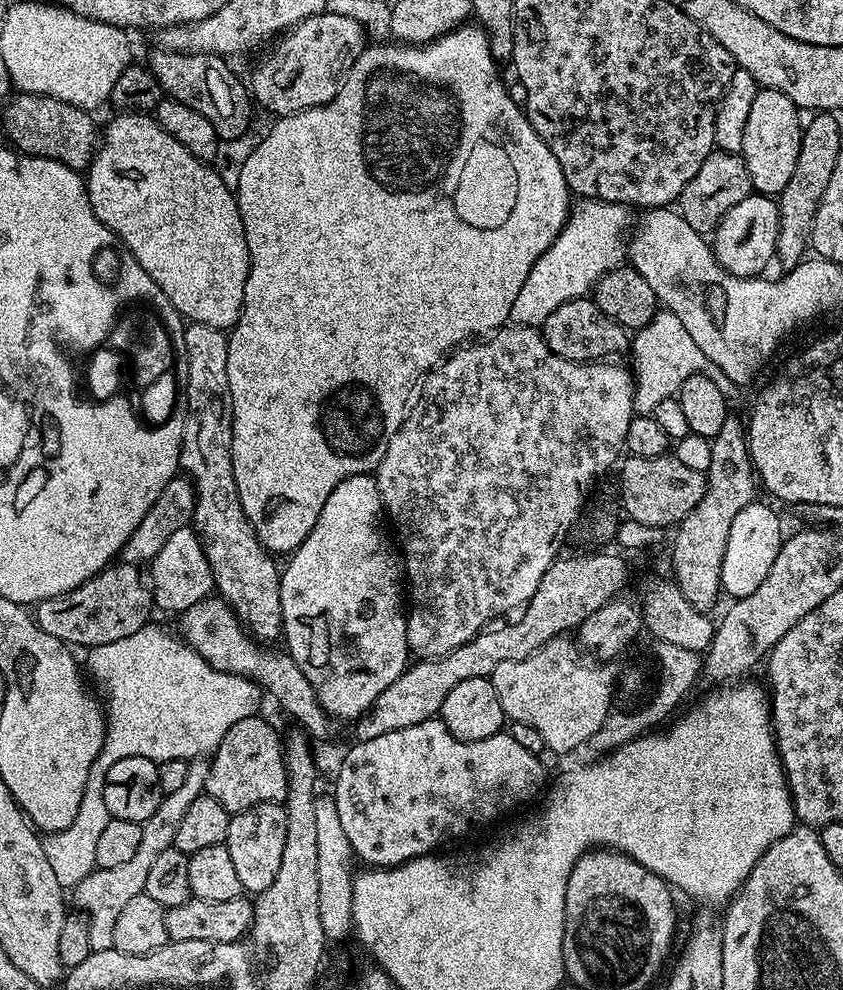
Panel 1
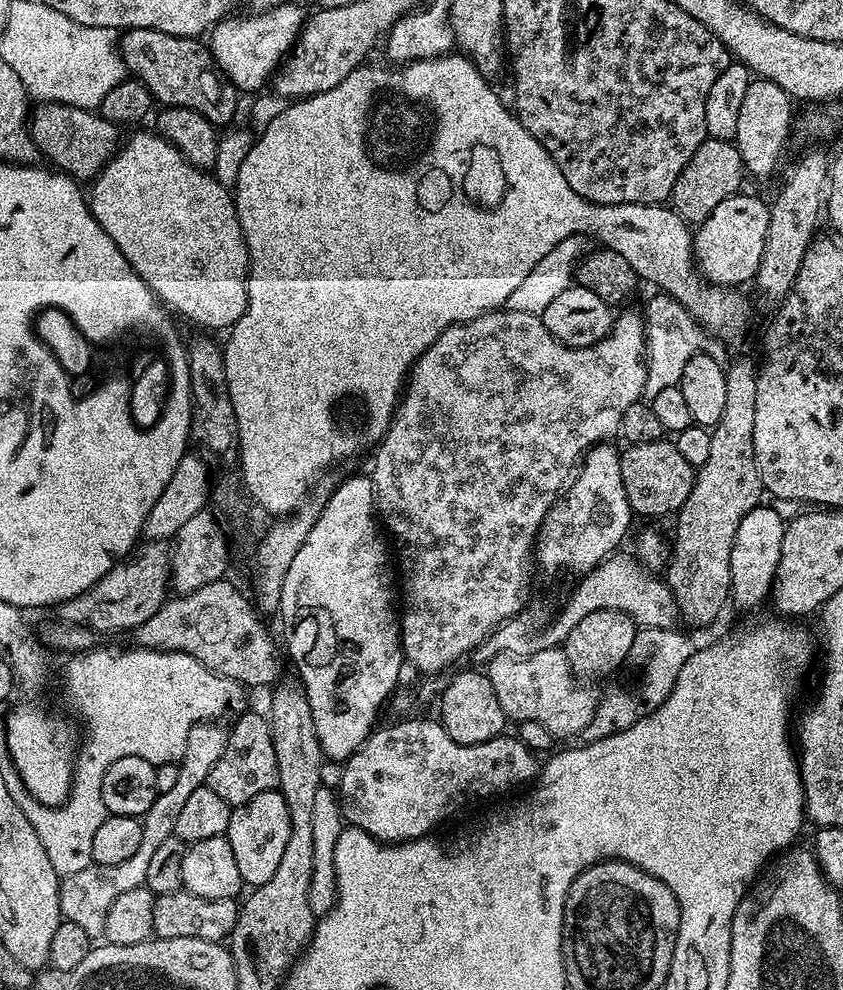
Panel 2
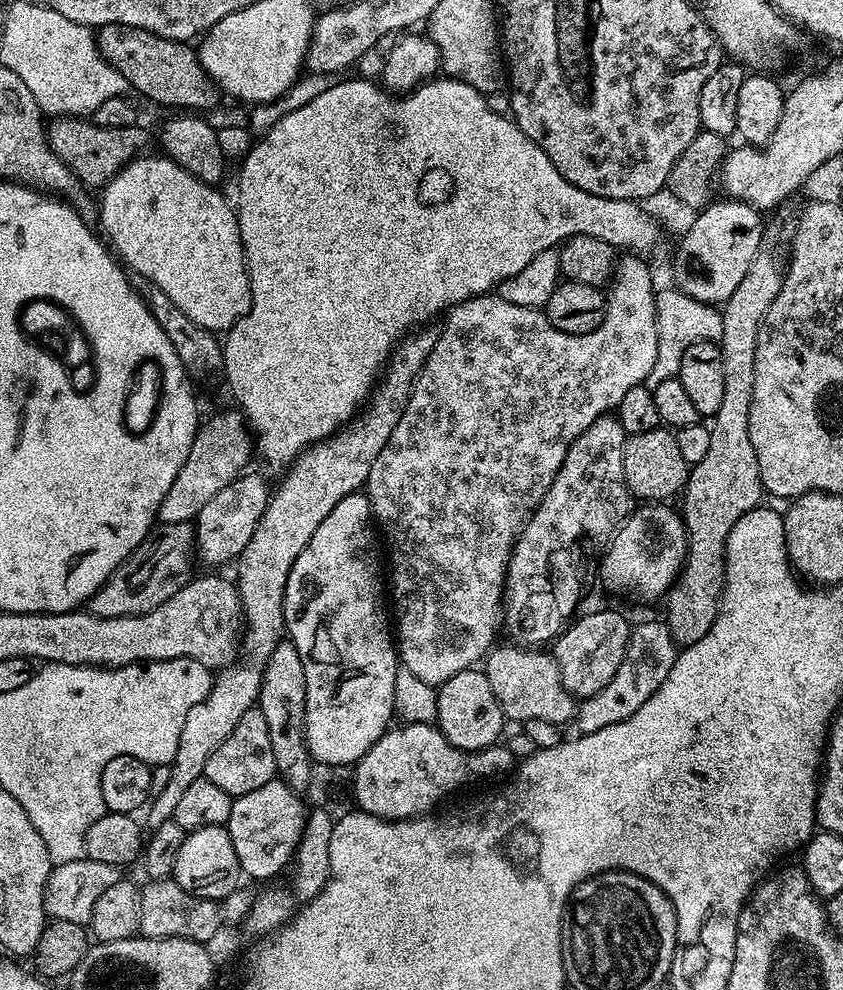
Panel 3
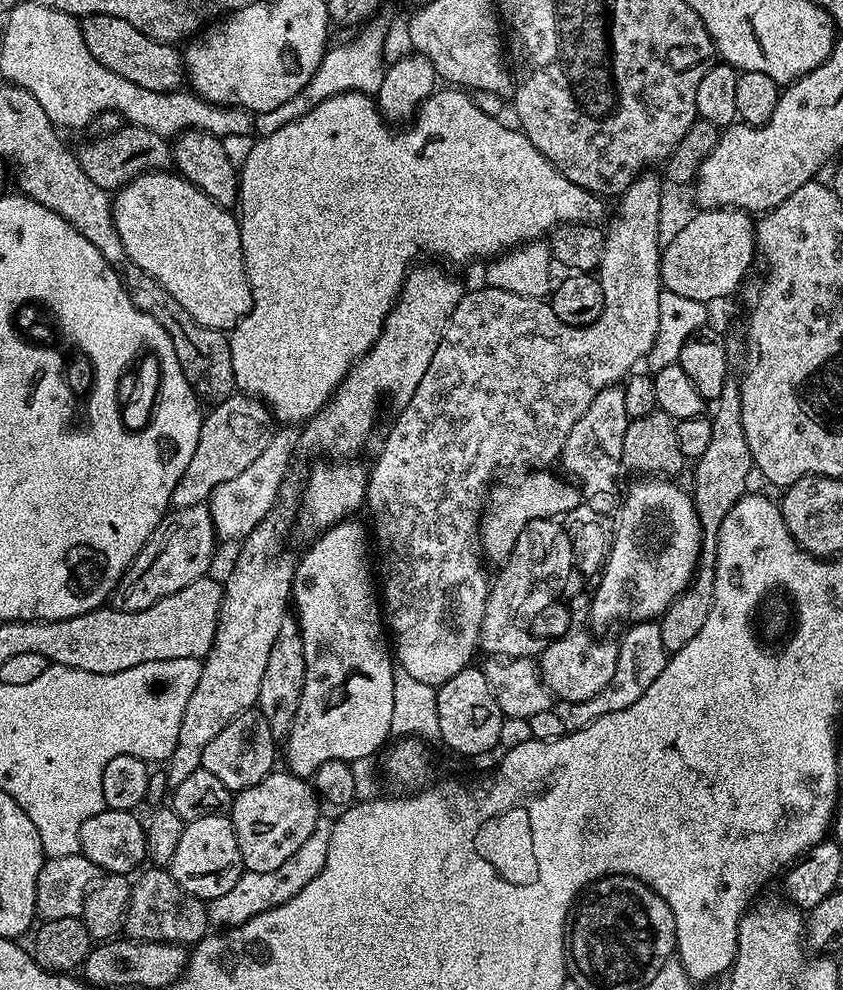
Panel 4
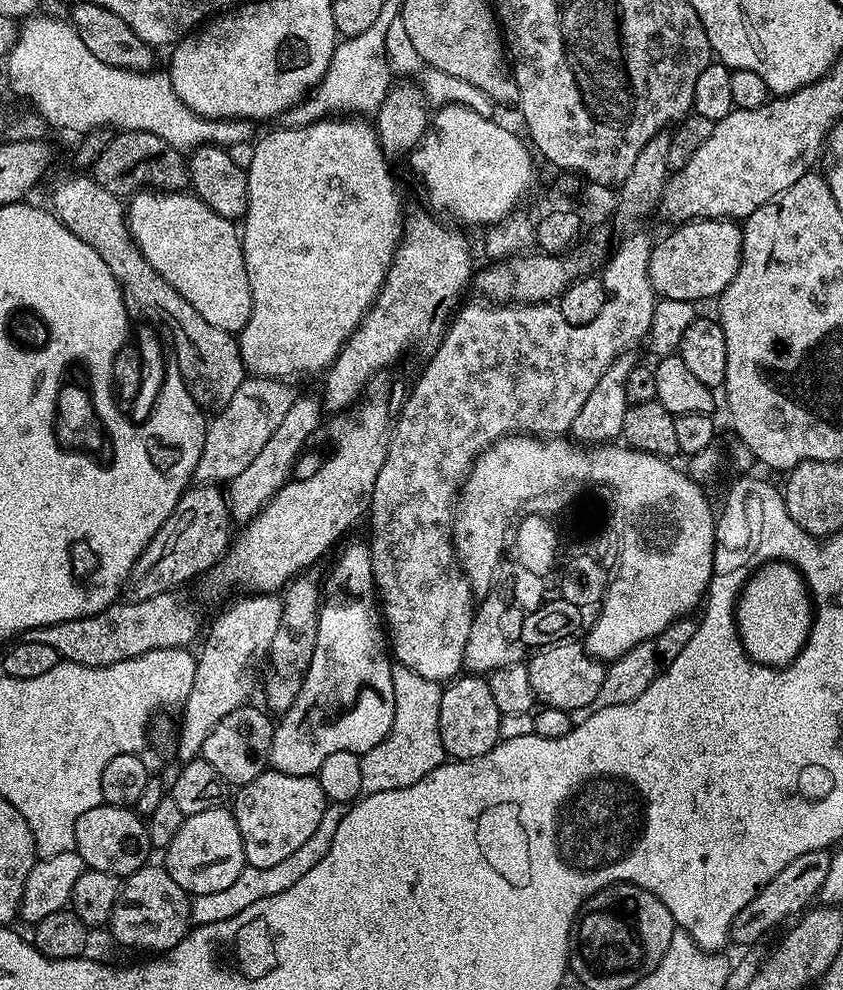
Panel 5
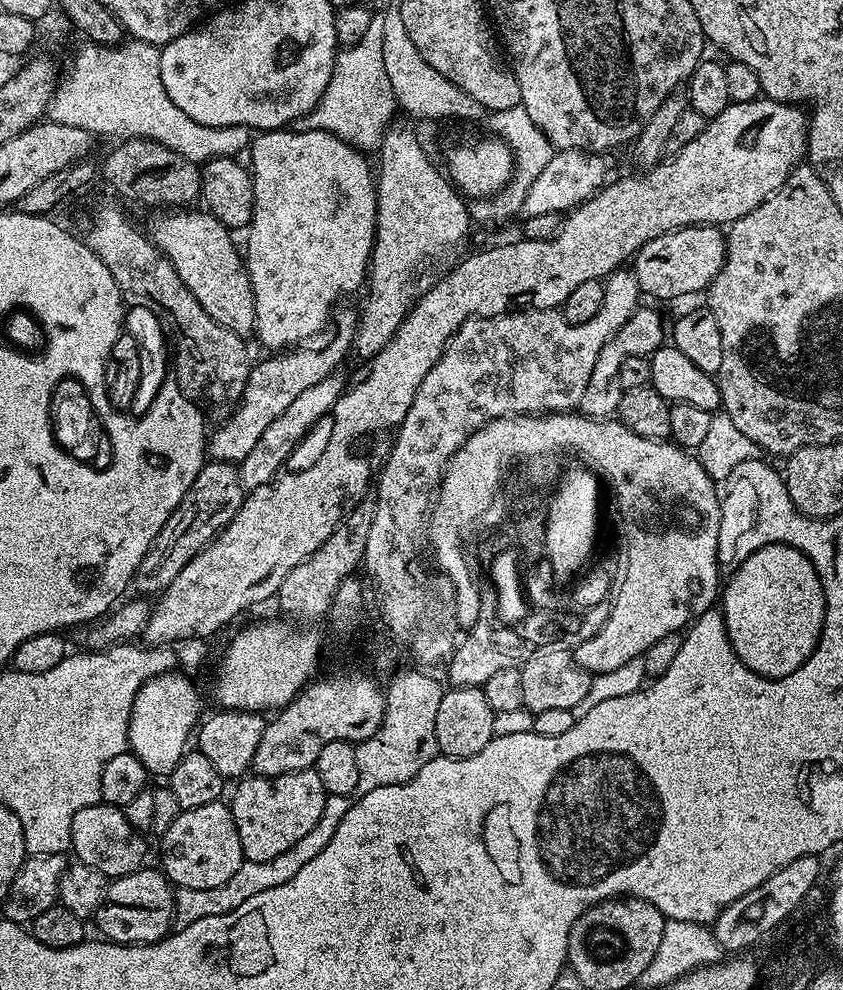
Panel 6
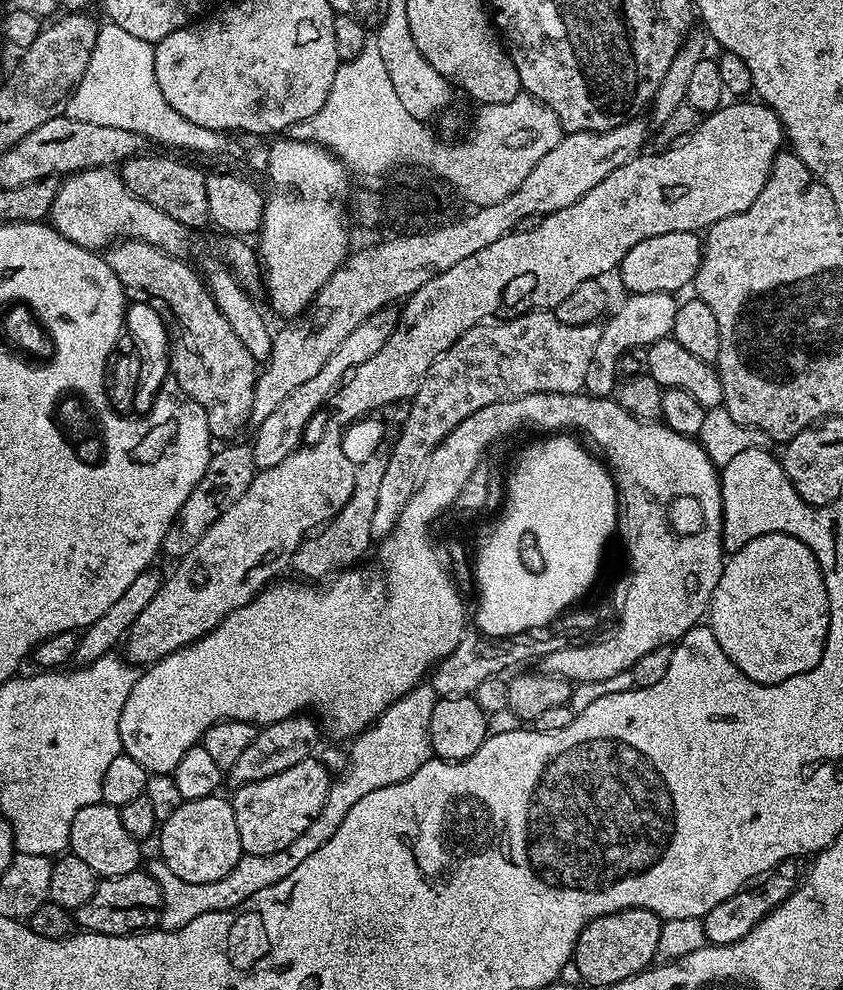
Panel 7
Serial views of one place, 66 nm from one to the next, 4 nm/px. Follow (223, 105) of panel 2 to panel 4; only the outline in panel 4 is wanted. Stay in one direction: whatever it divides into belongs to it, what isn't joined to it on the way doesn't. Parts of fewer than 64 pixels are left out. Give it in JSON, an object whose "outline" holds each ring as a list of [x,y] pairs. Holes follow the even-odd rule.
{"outline":[[[94,14],[83,17],[79,25],[82,42],[86,42],[86,50],[90,50],[92,57],[102,66],[106,66],[106,70],[118,74],[118,78],[126,78],[126,82],[134,82],[134,86],[142,86],[142,90],[165,94],[175,93],[181,87],[179,84],[185,83],[186,73],[181,49],[171,43],[150,38],[145,32],[130,26],[126,18]]]}

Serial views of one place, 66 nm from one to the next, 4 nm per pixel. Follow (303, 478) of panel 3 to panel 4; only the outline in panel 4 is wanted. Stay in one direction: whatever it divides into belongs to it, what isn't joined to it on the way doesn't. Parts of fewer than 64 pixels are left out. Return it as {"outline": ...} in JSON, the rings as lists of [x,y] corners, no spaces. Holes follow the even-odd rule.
{"outline":[[[413,267],[404,277],[404,285],[400,288],[400,296],[386,318],[384,329],[374,346],[360,360],[353,364],[344,381],[334,390],[334,394],[324,403],[324,409],[303,425],[298,436],[298,448],[303,452],[321,452],[328,458],[356,458],[364,448],[364,443],[372,436],[372,427],[380,416],[380,403],[389,396],[393,409],[405,408],[414,398],[414,390],[418,390],[418,382],[426,374],[430,361],[434,359],[434,350],[438,350],[438,342],[442,342],[442,334],[446,330],[446,322],[450,322],[450,314],[454,314],[454,306],[464,297],[466,288],[452,276],[447,276],[440,268]],[[286,482],[280,487],[280,498],[276,501],[275,506],[266,514],[266,518],[262,518],[262,522],[258,522],[258,526],[254,526],[254,530],[250,530],[250,534],[239,545],[240,553],[236,556],[236,561],[232,564],[232,573],[228,576],[228,581],[223,581],[222,587],[224,589],[224,597],[220,603],[220,617],[216,623],[216,637],[212,643],[212,649],[208,655],[203,657],[200,666],[200,677],[198,678],[198,686],[194,686],[194,694],[190,694],[190,702],[186,702],[186,710],[182,714],[182,726],[178,726],[178,742],[174,746],[174,754],[168,761],[166,761],[166,771],[168,773],[168,787],[169,789],[176,788],[180,782],[190,774],[194,774],[194,770],[200,768],[202,762],[202,754],[206,751],[206,746],[211,740],[222,731],[222,726],[226,726],[226,722],[230,722],[234,718],[238,718],[238,714],[256,708],[256,699],[258,698],[258,690],[262,686],[262,673],[266,670],[266,662],[270,658],[270,649],[274,646],[274,638],[278,638],[278,629],[282,626],[282,618],[289,615],[290,601],[292,599],[292,579],[296,576],[296,566],[298,563],[297,557],[291,556],[290,553],[284,552],[284,539],[288,536],[288,531],[291,530],[292,524],[294,528],[294,521],[298,516],[298,501],[301,499],[302,492],[298,487],[295,488],[292,482]]]}

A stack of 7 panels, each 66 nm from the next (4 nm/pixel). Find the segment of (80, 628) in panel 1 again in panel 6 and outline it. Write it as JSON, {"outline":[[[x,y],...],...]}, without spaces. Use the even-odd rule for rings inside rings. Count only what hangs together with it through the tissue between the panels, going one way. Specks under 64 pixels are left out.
{"outline":[[[224,460],[205,463],[198,478],[194,478],[190,490],[186,490],[182,502],[178,502],[174,514],[170,514],[166,526],[162,526],[146,558],[142,558],[140,571],[136,573],[134,581],[134,588],[140,591],[137,593],[159,594],[166,586],[170,586],[170,582],[178,578],[182,566],[186,566],[232,521],[234,514],[238,514],[245,495],[246,489],[240,483],[240,470],[236,464],[228,464]]]}

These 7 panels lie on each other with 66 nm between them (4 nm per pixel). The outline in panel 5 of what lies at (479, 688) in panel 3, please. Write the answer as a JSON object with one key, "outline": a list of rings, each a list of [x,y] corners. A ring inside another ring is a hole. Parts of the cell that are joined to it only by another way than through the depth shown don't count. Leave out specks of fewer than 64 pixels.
{"outline":[[[464,674],[453,679],[444,688],[440,733],[444,751],[449,757],[457,760],[477,760],[479,756],[489,752],[502,739],[500,720],[502,721],[502,713],[498,710],[498,702],[494,702],[494,694],[490,694],[490,686],[483,675]]]}

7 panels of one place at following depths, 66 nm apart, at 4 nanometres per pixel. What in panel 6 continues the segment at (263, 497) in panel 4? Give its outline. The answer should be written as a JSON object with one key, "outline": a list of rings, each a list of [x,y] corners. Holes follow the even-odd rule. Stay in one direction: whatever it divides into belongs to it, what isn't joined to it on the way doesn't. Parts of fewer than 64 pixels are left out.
{"outline":[[[333,374],[322,378],[322,382],[318,382],[318,386],[314,386],[310,390],[302,390],[302,394],[298,394],[298,398],[294,398],[294,402],[290,402],[290,406],[279,418],[274,418],[274,422],[270,422],[270,427],[263,432],[262,438],[258,438],[258,446],[254,446],[254,450],[250,450],[250,454],[246,454],[246,458],[239,461],[240,483],[245,489],[251,490],[269,484],[271,480],[281,475],[284,463],[292,456],[292,451],[299,446],[304,440],[304,435],[323,418],[324,415],[331,413],[336,407],[340,393],[344,391],[345,381],[339,380],[339,375]]]}

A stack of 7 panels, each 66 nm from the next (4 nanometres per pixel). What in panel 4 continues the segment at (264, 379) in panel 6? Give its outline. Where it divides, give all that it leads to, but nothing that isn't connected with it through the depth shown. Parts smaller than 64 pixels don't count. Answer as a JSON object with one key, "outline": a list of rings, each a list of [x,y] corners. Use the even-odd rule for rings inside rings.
{"outline":[[[233,394],[225,400],[213,403],[207,409],[202,430],[198,434],[198,446],[194,446],[194,455],[186,465],[182,478],[178,478],[178,486],[174,486],[172,508],[189,508],[195,504],[203,504],[211,497],[222,482],[230,482],[246,470],[266,450],[274,431],[274,417],[263,400],[254,396]]]}

